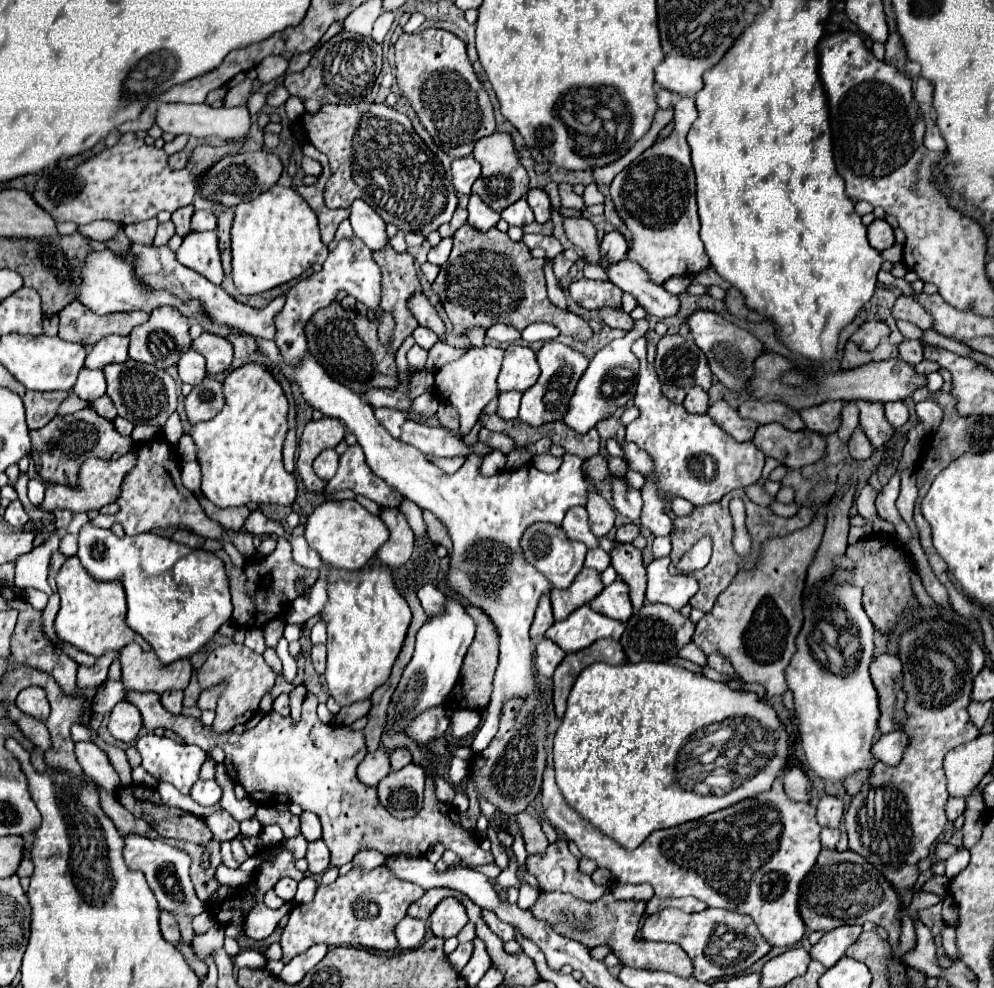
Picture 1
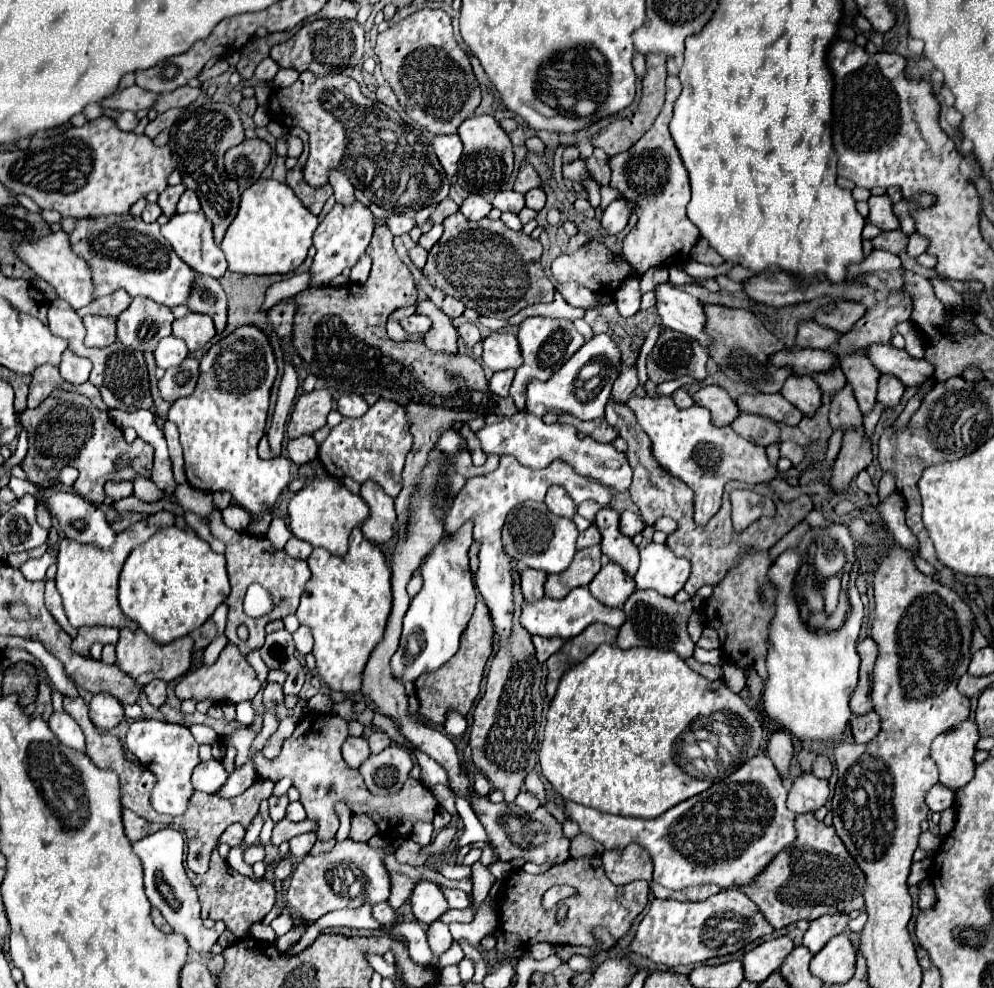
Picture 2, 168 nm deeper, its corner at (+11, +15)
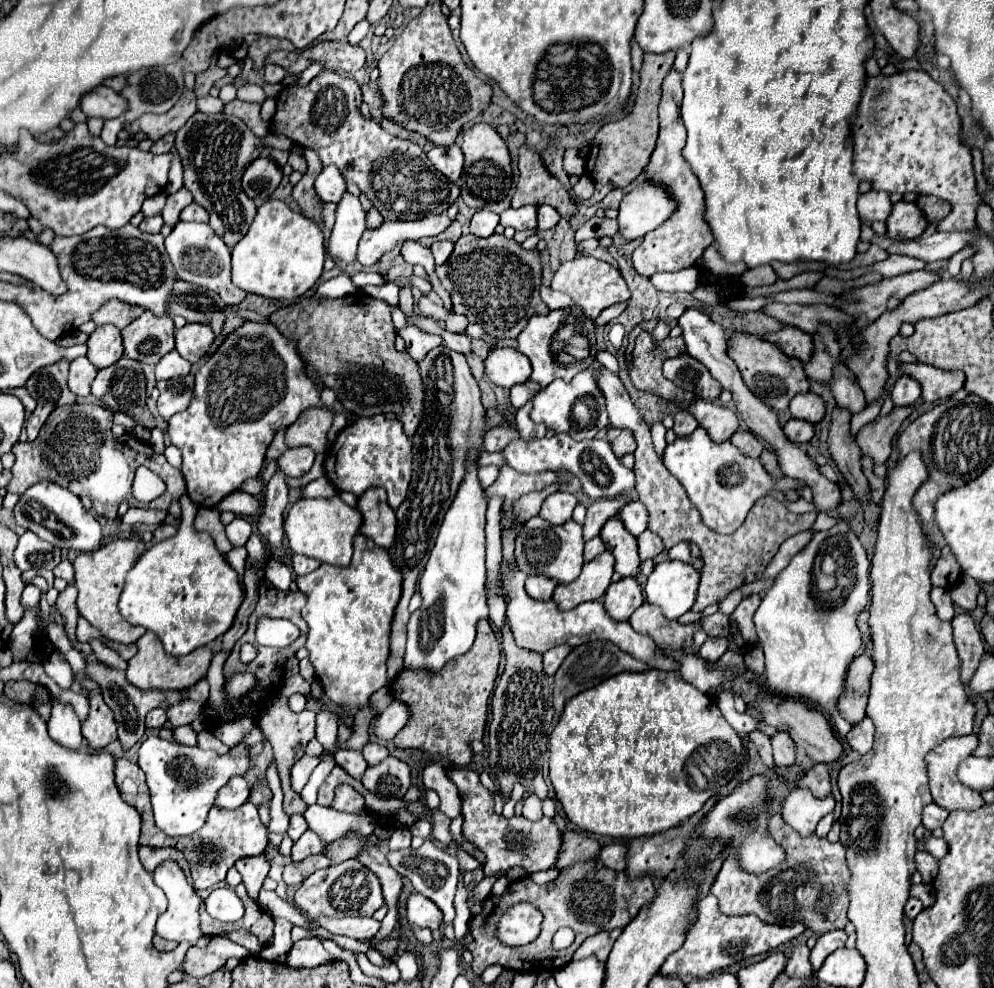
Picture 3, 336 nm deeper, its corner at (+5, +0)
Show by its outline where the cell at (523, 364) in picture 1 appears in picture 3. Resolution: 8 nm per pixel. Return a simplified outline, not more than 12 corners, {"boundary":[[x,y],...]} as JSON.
{"boundary":[[493,348],[485,372],[511,388],[529,380],[531,362],[519,350]]}

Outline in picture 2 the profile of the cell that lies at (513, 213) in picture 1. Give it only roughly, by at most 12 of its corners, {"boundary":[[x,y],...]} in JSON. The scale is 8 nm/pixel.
{"boundary":[[499,191],[493,207],[519,213],[525,197],[515,191]]}

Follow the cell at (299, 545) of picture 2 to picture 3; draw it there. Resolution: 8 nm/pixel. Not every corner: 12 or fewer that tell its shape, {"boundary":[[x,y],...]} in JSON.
{"boundary":[[309,556],[291,558],[291,568],[295,576],[317,570],[321,566],[319,560]]}

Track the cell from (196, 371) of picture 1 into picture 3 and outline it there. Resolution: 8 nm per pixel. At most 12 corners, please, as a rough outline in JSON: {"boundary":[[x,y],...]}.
{"boundary":[[173,350],[155,368],[157,380],[187,376],[191,364]]}

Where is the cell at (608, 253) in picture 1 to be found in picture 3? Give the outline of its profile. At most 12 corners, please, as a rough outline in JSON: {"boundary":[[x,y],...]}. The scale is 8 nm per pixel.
{"boundary":[[651,184],[619,206],[619,234],[643,238],[675,210],[671,196]]}

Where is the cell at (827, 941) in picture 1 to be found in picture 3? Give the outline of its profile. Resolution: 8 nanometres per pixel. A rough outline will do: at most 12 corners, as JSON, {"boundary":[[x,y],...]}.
{"boundary":[[831,930],[817,938],[811,950],[813,970],[847,942],[845,930]]}

